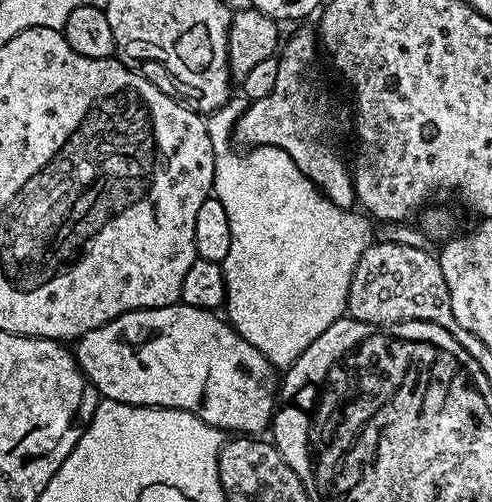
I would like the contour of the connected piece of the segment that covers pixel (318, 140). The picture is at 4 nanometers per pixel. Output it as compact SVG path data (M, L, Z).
M300 29L289 41L287 38L283 42L278 53L278 76L270 95L245 108L232 128L232 141L240 147L269 145L286 151L286 155L294 159L298 171L314 182L327 201L339 209L352 209L357 200L349 166L346 161L344 165L335 147L327 141L332 117L327 113L328 101L320 94L316 73L312 70L316 65L316 49L318 53L318 37L313 30L311 33L308 29Z

